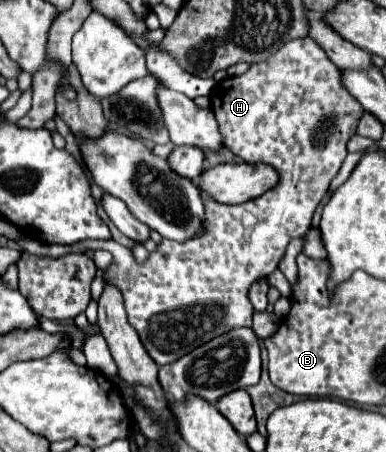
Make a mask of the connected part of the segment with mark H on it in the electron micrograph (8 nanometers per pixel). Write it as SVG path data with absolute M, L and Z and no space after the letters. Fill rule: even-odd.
M303 37L285 43L271 59L253 63L251 69L239 77L227 77L215 85L211 93L211 111L219 121L219 131L225 139L229 151L239 155L245 163L267 163L279 173L279 181L273 189L261 197L241 203L241 205L221 205L205 197L207 225L205 233L197 239L177 243L163 239L155 253L143 265L133 261L127 247L109 241L89 239L85 243L73 245L51 245L35 239L17 239L21 249L39 257L63 257L67 253L85 253L91 249L107 249L113 253L113 265L105 269L105 281L121 289L127 309L127 319L131 327L139 333L141 343L157 365L173 363L197 349L199 345L227 333L233 327L251 325L253 305L247 299L247 289L253 281L271 275L285 255L285 247L291 239L303 237L311 227L311 217L329 189L331 179L339 173L339 167L347 155L347 141L355 135L357 123L365 109L341 83L341 71L335 63L313 43L313 39Z

